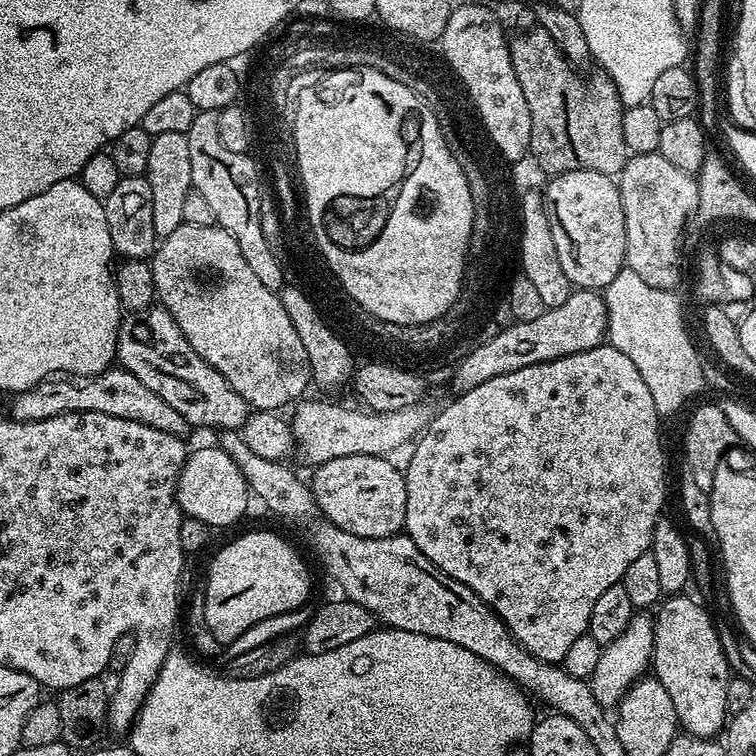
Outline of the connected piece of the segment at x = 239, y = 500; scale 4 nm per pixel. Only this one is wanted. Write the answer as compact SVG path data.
M200 448L184 461L180 479L176 481L176 501L184 516L193 516L206 522L213 529L224 528L232 524L248 508L250 489L240 467L227 456L223 448Z

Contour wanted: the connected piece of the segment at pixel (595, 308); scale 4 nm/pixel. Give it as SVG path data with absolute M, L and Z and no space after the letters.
M576 290L562 302L562 306L545 308L542 318L534 318L534 322L518 320L509 325L509 328L501 327L500 333L490 342L479 346L479 351L475 351L471 358L465 357L460 379L454 383L457 389L467 390L507 372L596 348L608 331L605 297L596 290Z

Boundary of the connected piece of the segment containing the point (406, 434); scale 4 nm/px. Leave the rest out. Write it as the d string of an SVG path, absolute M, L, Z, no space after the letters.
M308 400L295 405L296 413L290 416L292 425L292 438L294 441L295 455L300 455L311 466L319 466L334 458L343 456L383 456L391 457L391 452L396 452L404 443L415 441L430 423L430 411L424 402L417 402L399 410L391 412L373 412L360 410L355 412L352 408L343 408L340 404L327 404L324 400Z

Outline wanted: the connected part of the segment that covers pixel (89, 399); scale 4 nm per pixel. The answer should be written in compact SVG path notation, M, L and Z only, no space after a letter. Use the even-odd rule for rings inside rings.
M110 366L104 372L83 382L73 382L68 378L49 378L41 384L35 384L24 392L15 393L11 397L11 415L25 420L45 420L47 416L61 416L70 412L97 412L110 414L114 418L126 418L134 422L142 422L142 426L150 426L154 430L162 430L171 436L187 437L190 425L170 402L158 398L150 386L138 382L134 374L119 366Z

